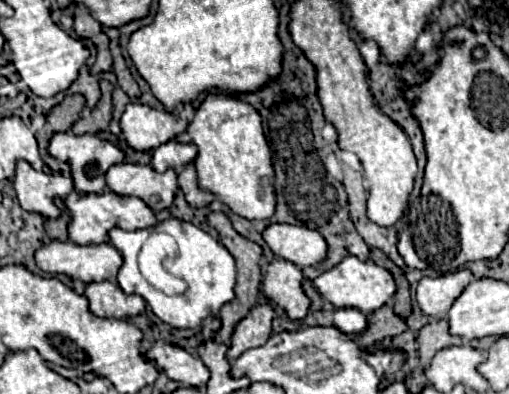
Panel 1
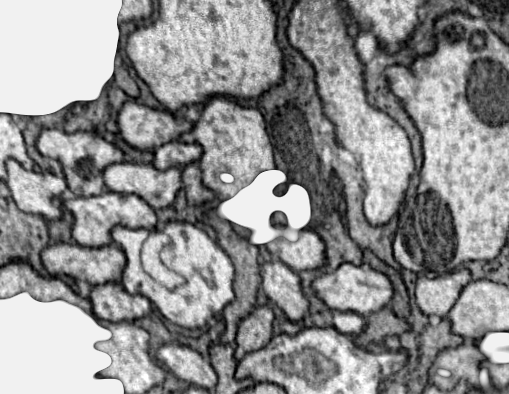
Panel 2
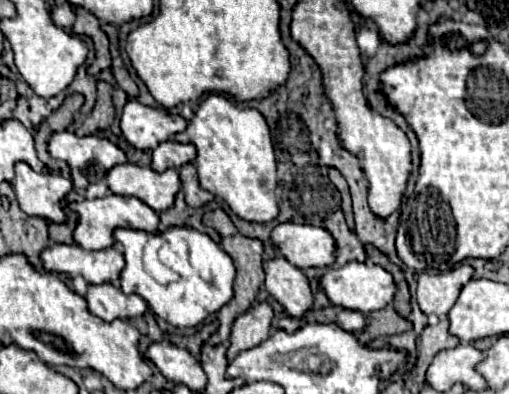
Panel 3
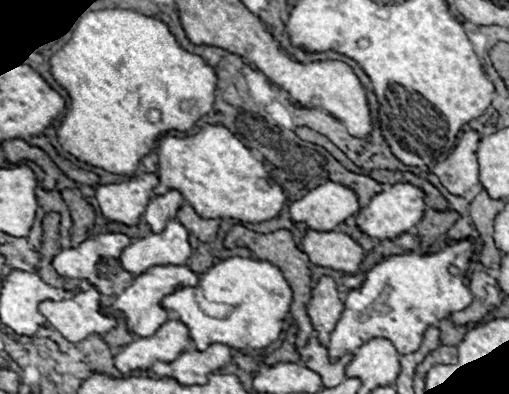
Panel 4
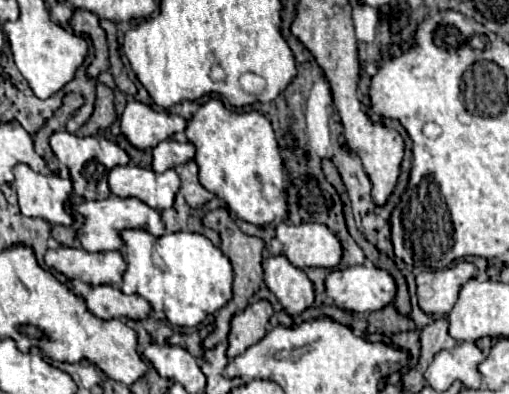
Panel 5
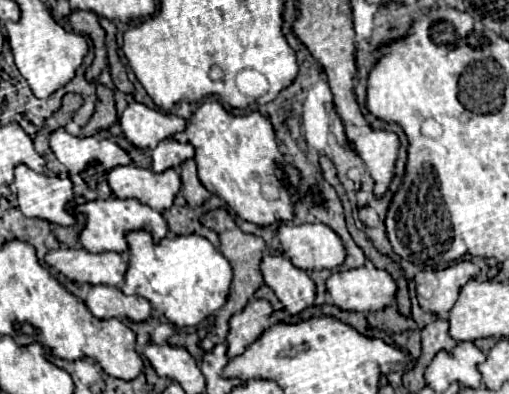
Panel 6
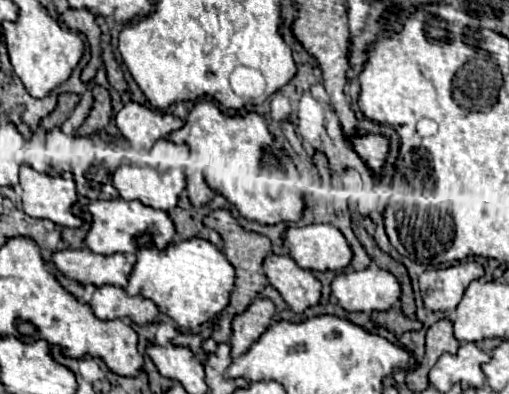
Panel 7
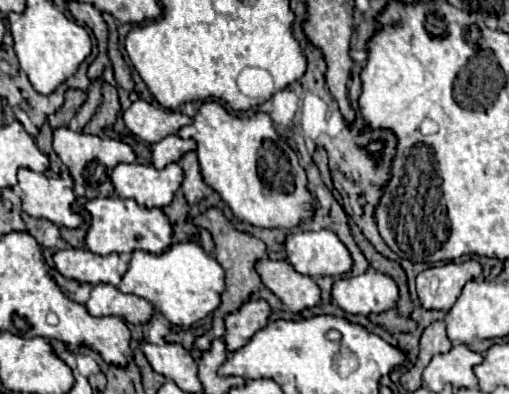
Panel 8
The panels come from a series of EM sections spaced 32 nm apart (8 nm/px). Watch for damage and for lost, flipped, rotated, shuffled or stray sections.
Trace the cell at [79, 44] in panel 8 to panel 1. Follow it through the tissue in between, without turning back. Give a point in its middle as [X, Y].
[49, 61]

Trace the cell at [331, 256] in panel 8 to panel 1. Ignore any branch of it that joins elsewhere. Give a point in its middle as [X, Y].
[304, 246]

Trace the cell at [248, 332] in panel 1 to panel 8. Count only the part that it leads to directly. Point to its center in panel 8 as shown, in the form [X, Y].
[240, 326]

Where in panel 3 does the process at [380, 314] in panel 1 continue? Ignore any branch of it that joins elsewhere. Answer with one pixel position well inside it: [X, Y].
[386, 322]

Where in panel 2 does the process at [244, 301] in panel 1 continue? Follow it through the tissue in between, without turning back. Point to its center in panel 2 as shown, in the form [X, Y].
[243, 253]

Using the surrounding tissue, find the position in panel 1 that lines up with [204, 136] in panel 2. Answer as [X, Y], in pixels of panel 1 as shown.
[198, 136]

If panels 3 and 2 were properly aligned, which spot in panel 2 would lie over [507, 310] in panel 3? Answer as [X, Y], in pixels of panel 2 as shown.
[508, 310]

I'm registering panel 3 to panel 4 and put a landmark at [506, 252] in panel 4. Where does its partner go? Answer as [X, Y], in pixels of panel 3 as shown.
[430, 385]

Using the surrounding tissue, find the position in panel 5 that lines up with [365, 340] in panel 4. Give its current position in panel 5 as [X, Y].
[264, 377]

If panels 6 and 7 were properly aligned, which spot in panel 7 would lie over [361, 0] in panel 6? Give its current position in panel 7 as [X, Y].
[357, 0]

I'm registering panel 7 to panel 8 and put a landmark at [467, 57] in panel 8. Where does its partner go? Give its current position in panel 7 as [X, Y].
[464, 56]

